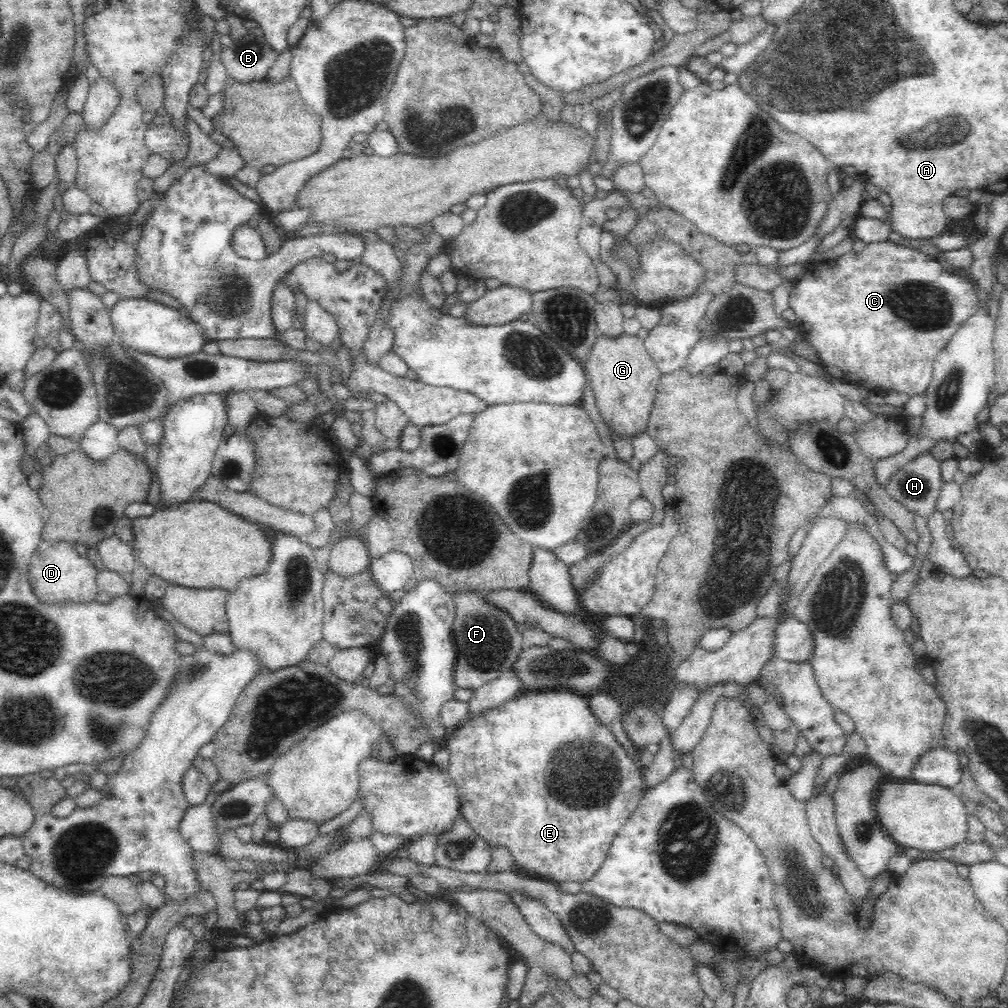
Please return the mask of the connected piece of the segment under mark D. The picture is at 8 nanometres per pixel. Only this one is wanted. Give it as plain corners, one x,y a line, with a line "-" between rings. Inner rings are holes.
46,543
35,551
29,565
28,582
36,597
48,604
66,601
90,602
100,593
96,585
96,574
99,570
85,554
81,555
72,543

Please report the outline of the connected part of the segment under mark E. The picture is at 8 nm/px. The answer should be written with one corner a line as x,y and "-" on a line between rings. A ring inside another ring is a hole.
572,689
524,690
516,698
490,707
479,715
463,721
450,731
443,746
448,748
448,752
450,752
450,766
447,772
457,786
459,813
464,815
468,825
489,845
502,845
510,849
515,864
518,864
520,868
524,867
530,872
548,875
554,882
574,881
581,883
589,881
608,856
612,841
616,838
620,827
628,822
647,789
642,776
643,768
637,758
626,753
622,745
616,741
611,729
608,729
594,715
588,702
588,696
580,695

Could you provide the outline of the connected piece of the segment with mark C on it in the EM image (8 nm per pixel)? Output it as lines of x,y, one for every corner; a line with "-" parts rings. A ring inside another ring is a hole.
884,241
875,243
865,243
861,251
849,251
848,253
834,259
822,260
815,264
807,265
807,271
800,278
792,283
789,306
796,315
796,325
798,332
803,339
811,342
817,351
817,358
831,376
851,383
858,383
868,390
875,392
888,392
895,390
908,394
908,396
918,396
928,388
933,375
933,362
940,351
948,344
952,335
961,328
963,322
980,306
980,288
977,290
976,280
972,280
971,273
965,269
965,273
953,273
944,269
937,259
927,257
919,250
898,245
894,242

